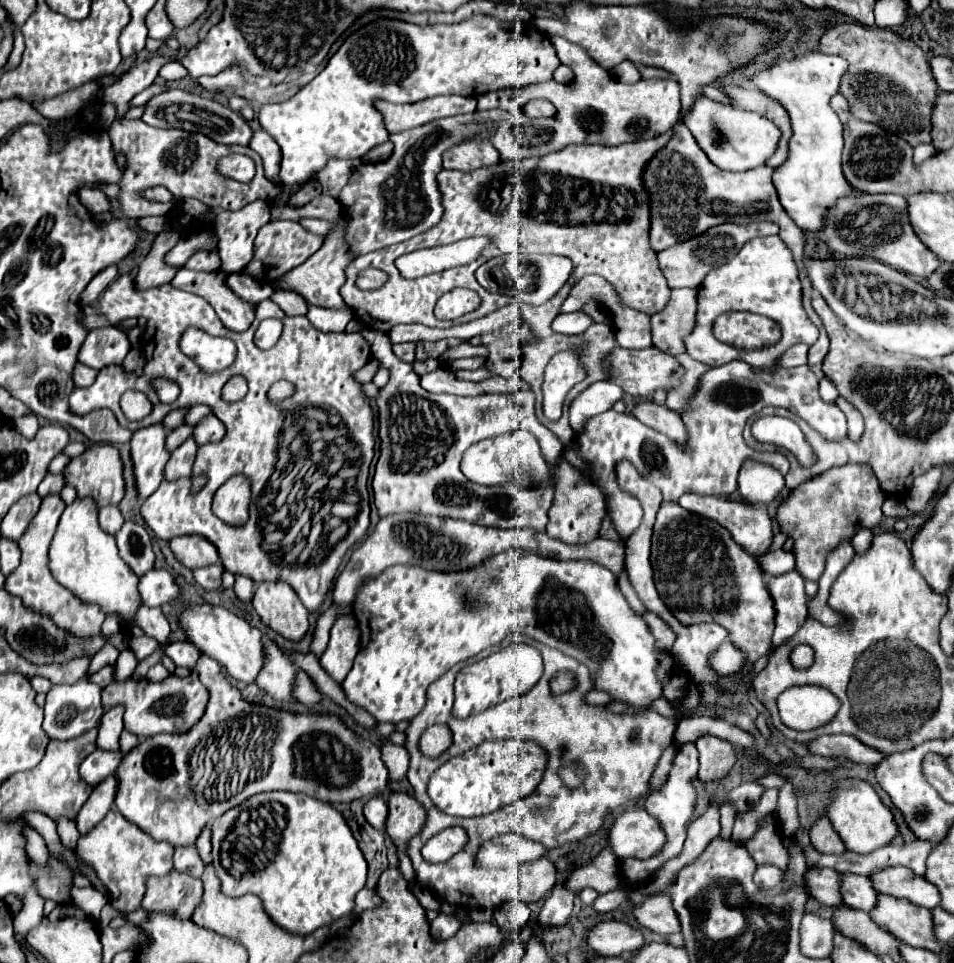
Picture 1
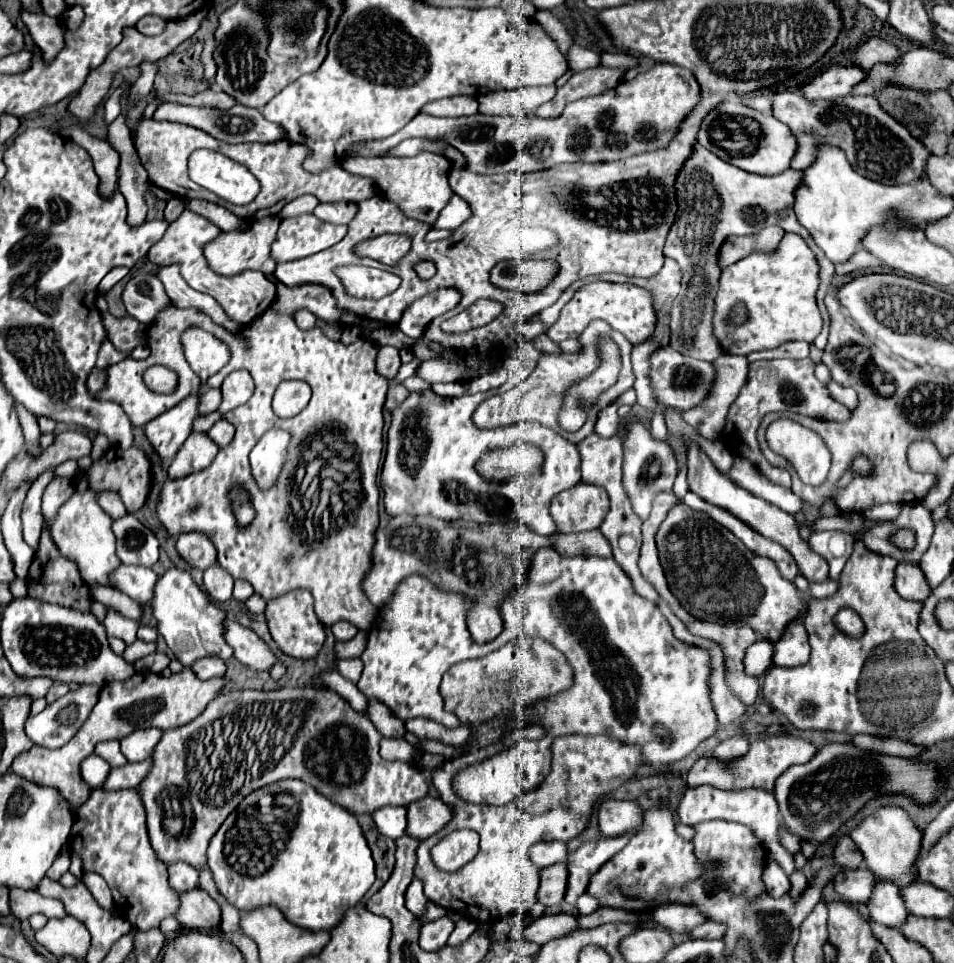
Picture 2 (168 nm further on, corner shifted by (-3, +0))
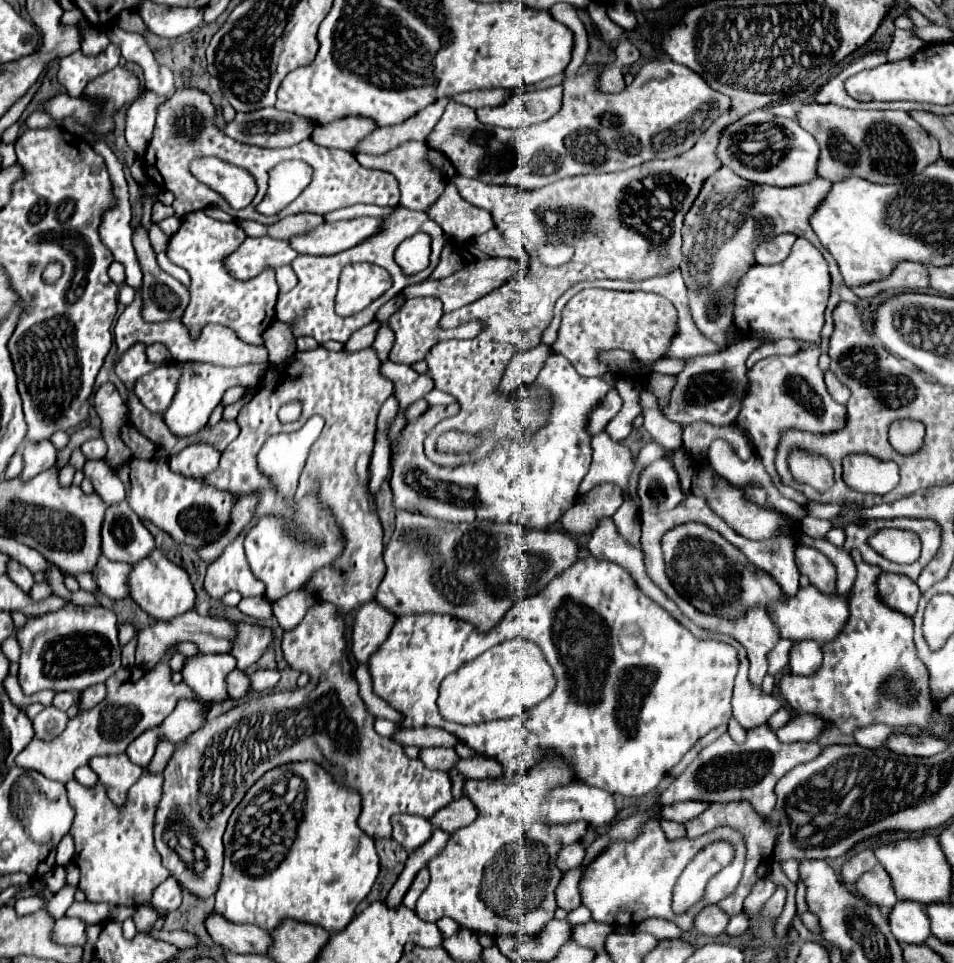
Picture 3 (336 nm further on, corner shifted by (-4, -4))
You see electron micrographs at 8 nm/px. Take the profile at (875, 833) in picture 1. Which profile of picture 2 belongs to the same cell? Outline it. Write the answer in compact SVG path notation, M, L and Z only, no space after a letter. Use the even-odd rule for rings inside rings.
M895 804L879 806L873 812L873 816L865 818L857 828L849 832L849 836L863 854L865 866L871 872L875 872L879 880L893 880L901 888L911 884L911 880L915 880L917 876L915 860L921 846L921 832L915 828L915 824L911 822L909 814L903 808Z

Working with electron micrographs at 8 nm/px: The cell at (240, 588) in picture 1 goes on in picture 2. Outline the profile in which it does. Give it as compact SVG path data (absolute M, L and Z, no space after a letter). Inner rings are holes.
M255 592L255 594L251 594L251 596L245 600L245 606L247 606L249 612L253 612L253 614L261 614L261 612L265 610L265 600Z

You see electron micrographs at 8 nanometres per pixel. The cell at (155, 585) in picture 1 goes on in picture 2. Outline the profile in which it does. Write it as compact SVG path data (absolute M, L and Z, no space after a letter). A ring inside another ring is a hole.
M123 564L123 566L119 566L119 570L115 570L115 574L111 574L111 580L115 582L117 590L125 592L131 600L149 604L159 576L151 568Z

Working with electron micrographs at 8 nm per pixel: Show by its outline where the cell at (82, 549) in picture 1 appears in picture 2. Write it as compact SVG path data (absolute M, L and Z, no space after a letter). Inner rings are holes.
M93 490L75 492L71 500L67 500L63 510L59 510L57 518L51 524L51 536L53 536L53 542L59 546L59 552L69 560L77 562L83 580L91 586L115 588L109 576L119 568L121 562L115 556L115 534L111 530L111 524L113 520L99 506L97 494Z

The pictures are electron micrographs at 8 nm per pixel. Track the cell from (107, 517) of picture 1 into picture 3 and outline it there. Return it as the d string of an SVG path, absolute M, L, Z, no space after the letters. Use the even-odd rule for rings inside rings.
M86 460L84 464L84 476L92 480L96 494L104 498L106 504L116 504L126 498L124 484L114 468L106 464L106 460Z

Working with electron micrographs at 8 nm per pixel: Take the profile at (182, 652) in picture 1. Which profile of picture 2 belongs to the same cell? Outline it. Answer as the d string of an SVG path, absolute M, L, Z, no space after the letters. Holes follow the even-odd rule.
M205 656L205 658L197 658L197 662L191 664L191 670L197 674L199 680L209 680L225 674L225 662L215 656Z

